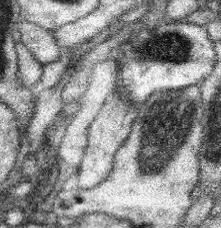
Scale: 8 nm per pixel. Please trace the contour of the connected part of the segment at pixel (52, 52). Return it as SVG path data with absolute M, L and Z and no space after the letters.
M20 19L16 25L20 32L20 42L30 49L30 53L42 65L58 60L60 45L56 43L50 30L44 29L28 20Z

